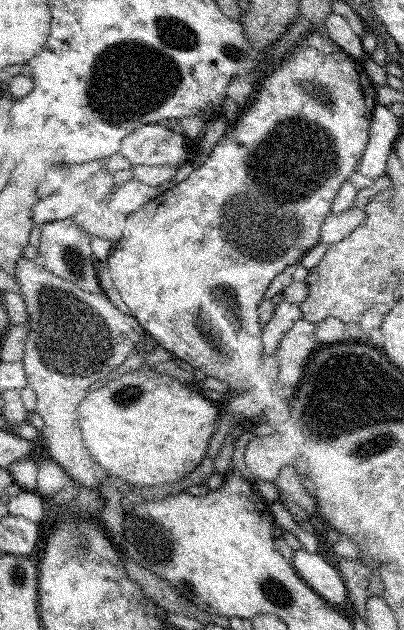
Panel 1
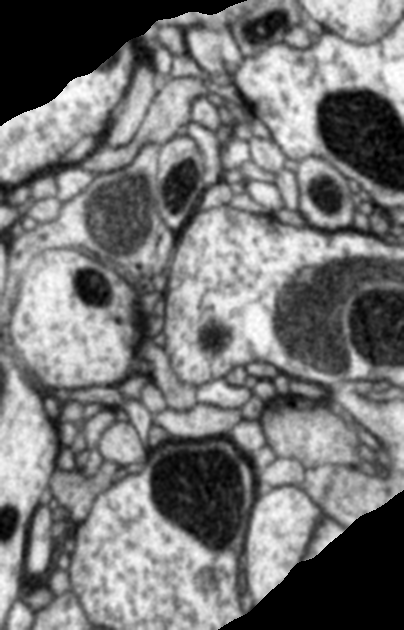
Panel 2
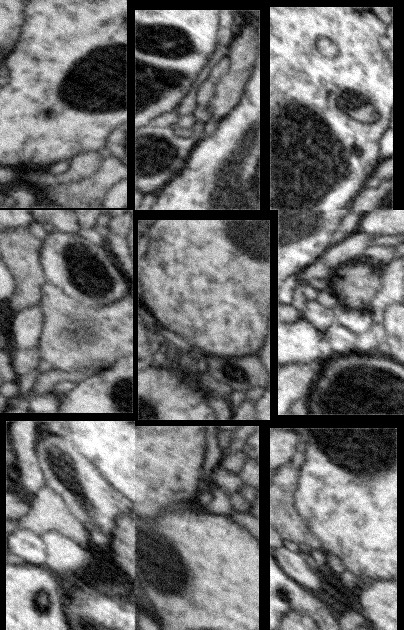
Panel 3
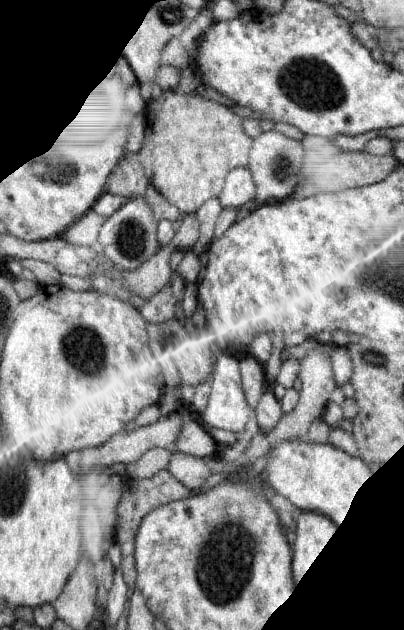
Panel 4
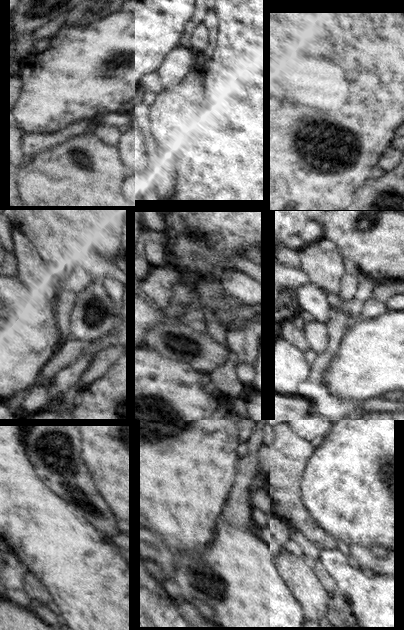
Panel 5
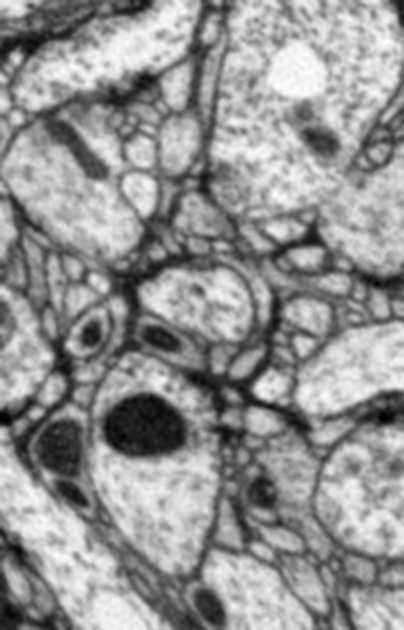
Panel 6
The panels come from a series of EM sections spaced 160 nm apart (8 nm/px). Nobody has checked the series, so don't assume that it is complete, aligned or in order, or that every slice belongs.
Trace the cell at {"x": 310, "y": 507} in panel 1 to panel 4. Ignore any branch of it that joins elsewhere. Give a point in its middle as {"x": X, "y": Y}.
{"x": 139, "y": 497}

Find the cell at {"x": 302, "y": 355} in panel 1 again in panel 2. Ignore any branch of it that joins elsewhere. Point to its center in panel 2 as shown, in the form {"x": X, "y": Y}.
{"x": 203, "y": 422}

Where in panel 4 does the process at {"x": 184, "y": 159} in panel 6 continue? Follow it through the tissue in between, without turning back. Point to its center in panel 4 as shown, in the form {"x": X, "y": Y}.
{"x": 345, "y": 170}

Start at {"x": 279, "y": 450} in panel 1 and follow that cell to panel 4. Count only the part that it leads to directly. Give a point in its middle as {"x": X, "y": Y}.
{"x": 189, "y": 470}

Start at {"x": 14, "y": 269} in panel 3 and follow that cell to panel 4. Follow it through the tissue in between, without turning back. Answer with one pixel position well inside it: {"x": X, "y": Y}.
{"x": 129, "y": 179}

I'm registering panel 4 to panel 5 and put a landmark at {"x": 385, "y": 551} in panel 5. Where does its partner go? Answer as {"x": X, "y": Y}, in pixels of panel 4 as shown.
{"x": 159, "y": 618}

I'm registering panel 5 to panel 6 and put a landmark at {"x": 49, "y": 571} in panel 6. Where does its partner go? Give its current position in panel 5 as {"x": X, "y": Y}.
{"x": 45, "y": 569}

